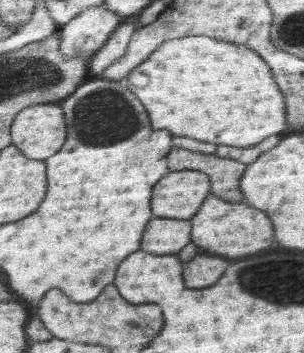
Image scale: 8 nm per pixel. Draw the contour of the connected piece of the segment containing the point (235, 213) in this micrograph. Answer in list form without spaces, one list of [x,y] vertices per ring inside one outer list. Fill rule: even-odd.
[[[209,195],[199,214],[191,218],[191,240],[197,244],[197,248],[203,248],[211,254],[219,254],[227,260],[229,258],[243,258],[249,254],[255,254],[259,250],[269,248],[273,240],[273,224],[269,216],[257,208],[249,208],[245,203],[233,203],[215,195]]]

